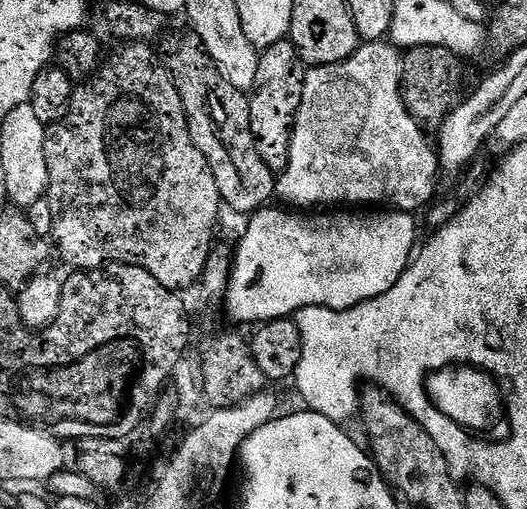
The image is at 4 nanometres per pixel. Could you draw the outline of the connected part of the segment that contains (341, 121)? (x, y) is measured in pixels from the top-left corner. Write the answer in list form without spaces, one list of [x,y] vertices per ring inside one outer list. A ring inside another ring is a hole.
[[[387,41],[363,43],[345,61],[310,68],[303,76],[301,109],[291,132],[291,160],[276,178],[276,196],[291,209],[331,209],[334,203],[384,203],[387,209],[422,212],[432,202],[430,191],[435,182],[441,179],[439,157],[436,148],[427,144],[419,120],[403,104],[402,85],[403,60]]]

